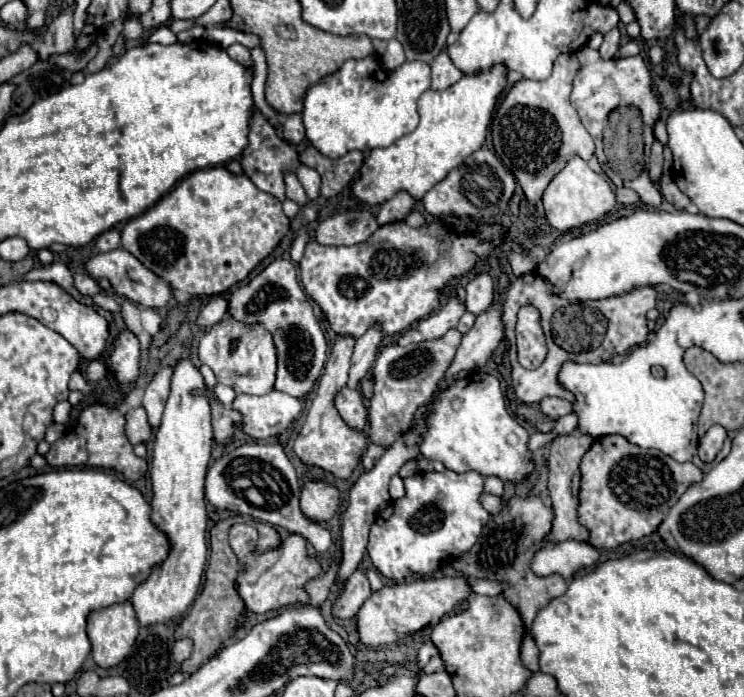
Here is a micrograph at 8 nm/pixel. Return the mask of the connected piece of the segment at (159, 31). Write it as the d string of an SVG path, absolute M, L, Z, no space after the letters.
M159 26L151 32L151 36L147 38L147 42L159 42L159 44L175 44L177 38L175 34L167 28L167 26Z

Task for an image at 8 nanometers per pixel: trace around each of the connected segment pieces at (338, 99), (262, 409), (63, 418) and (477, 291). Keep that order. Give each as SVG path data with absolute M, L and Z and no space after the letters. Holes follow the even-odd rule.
M377 54L361 60L345 60L341 68L311 84L303 100L303 124L309 142L325 156L345 156L351 150L369 152L393 144L413 132L419 124L417 100L429 88L431 70L427 62L403 62L395 70L381 68ZM377 72L383 72L383 80Z
M269 392L265 396L239 394L231 410L241 414L241 430L253 440L267 440L283 434L301 412L301 402L283 392Z
M67 400L63 402L57 402L55 408L53 408L53 420L57 424L65 424L69 420L69 412L71 412L71 404Z
M481 272L473 280L469 280L465 298L465 306L469 312L473 312L475 316L485 312L493 302L493 298L495 298L495 284L487 272Z

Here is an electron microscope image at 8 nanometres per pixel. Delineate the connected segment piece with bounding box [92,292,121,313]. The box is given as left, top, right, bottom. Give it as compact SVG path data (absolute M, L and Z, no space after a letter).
M99 292L92 298L98 306L102 307L107 311L110 311L112 313L119 313L121 311L120 306L104 292Z

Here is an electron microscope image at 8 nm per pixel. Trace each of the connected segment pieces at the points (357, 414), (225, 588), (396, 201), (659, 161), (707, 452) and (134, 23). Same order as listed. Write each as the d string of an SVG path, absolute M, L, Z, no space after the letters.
M341 388L335 396L335 408L339 410L341 418L351 426L351 428L365 428L367 422L367 410L363 404L363 396L359 390L351 390L351 388Z
M235 514L235 516L229 516L227 520L221 520L217 522L213 528L211 528L211 556L209 556L209 568L205 572L205 584L203 584L203 590L201 594L195 598L195 602L191 604L189 612L185 614L185 618L181 620L181 624L177 626L175 630L175 640L181 640L181 638L193 638L195 642L195 648L193 648L193 654L191 658L187 658L183 664L181 664L181 672L185 674L193 674L201 664L205 664L219 648L221 644L229 638L229 634L237 628L237 620L243 616L245 612L245 606L243 606L243 600L241 596L237 594L235 590L235 576L239 574L239 564L235 560L235 552L231 550L229 546L229 540L227 540L227 532L231 528L231 524L235 522L243 522L243 524L251 524L253 528L257 528L259 532L259 540L257 540L257 550L271 550L271 548L277 548L281 538L279 538L279 532L265 524L265 522L259 522L251 516L241 516L241 514Z
M399 192L395 194L391 200L387 200L379 212L377 212L377 222L379 226L385 224L393 224L393 222L401 222L415 206L415 200L407 194L407 192Z
M655 140L651 148L651 164L649 164L649 176L653 182L659 182L663 172L663 146Z
M713 424L713 426L705 432L705 436L699 440L699 458L701 458L703 462L713 462L715 456L717 456L717 452L721 450L725 438L727 438L725 428L719 426L719 424Z
M127 20L125 22L125 28L123 28L127 40L139 40L143 36L143 26L141 26L141 20Z

